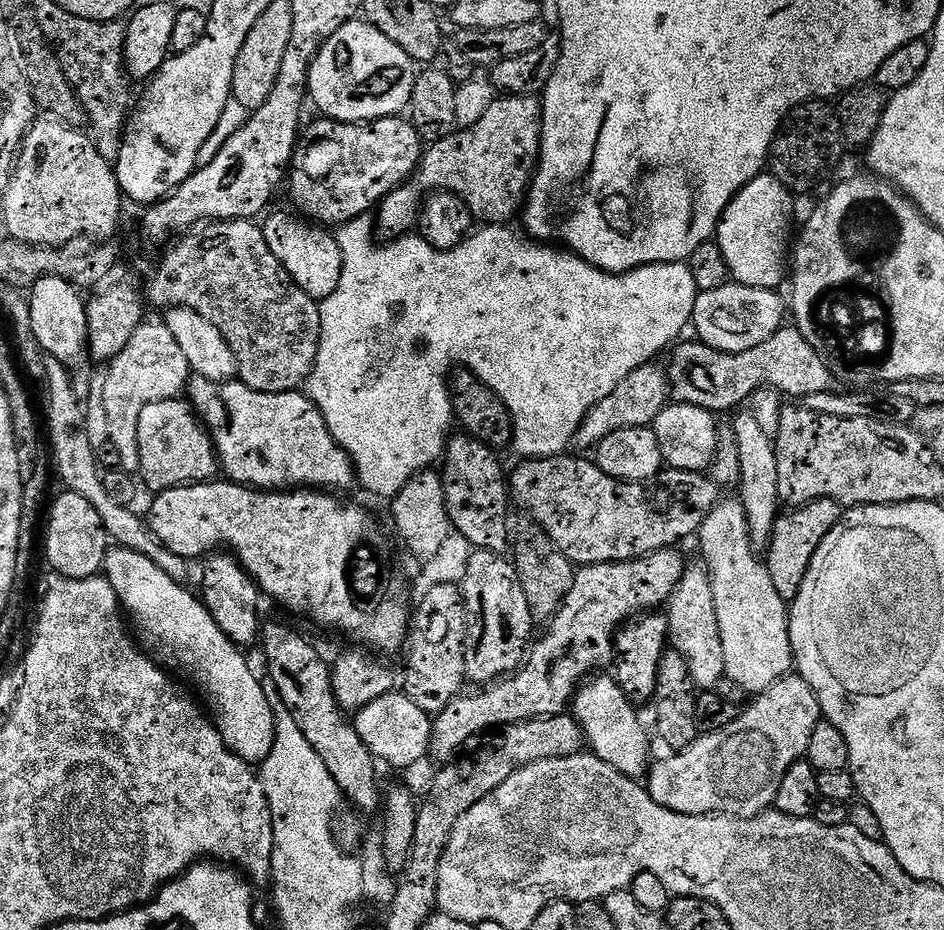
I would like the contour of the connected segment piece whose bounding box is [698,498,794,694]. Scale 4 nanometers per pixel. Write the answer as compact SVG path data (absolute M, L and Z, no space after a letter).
M739 499L726 500L717 503L716 508L710 510L710 514L705 517L700 526L698 541L700 540L700 552L705 560L703 563L708 569L708 577L714 590L714 614L718 620L718 634L722 642L725 677L729 681L732 679L742 691L759 694L774 686L774 682L778 682L783 676L789 675L793 667L792 643L788 629L790 608L786 601L778 598L778 592L770 582L765 561L752 554L754 548L746 535L744 508Z

